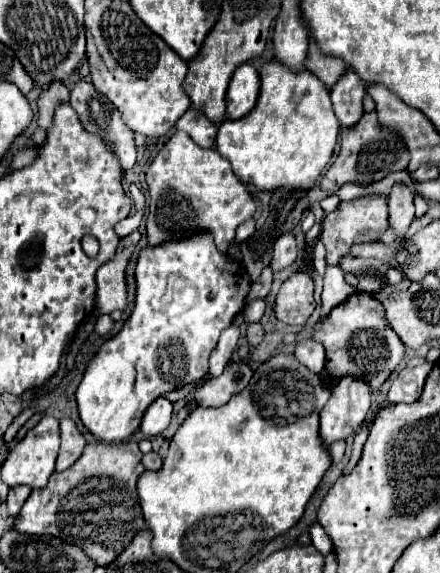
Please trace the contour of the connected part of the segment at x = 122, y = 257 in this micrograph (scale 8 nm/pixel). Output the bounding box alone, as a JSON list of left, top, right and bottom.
[95,230,141,316]

